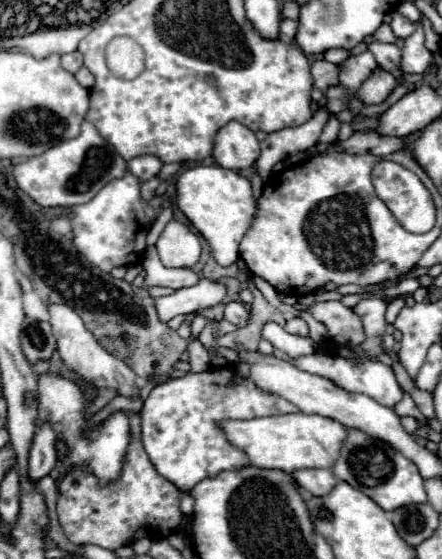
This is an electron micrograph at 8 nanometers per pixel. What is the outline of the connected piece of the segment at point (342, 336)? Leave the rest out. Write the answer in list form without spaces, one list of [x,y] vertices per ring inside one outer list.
[[[341,301],[317,303],[311,307],[311,315],[327,327],[331,341],[337,345],[357,347],[367,339],[361,317],[355,309],[345,307]]]

